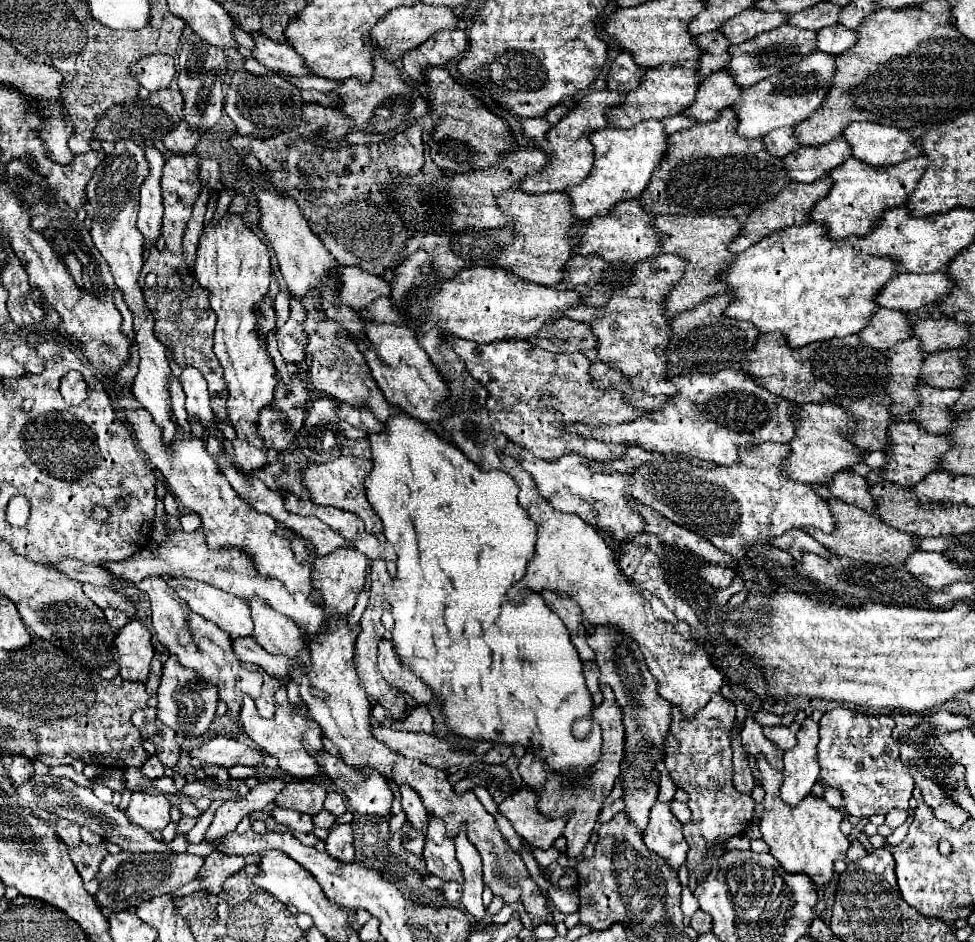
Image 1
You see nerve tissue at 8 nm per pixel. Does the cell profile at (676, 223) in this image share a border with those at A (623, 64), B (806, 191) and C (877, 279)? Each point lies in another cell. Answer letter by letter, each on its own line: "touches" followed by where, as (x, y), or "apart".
A: apart
B: touches (734, 239)
C: touches (722, 271)

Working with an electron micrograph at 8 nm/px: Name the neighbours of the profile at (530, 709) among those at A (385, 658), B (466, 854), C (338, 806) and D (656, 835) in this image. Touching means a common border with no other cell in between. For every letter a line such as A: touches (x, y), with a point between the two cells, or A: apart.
A: touches (411, 670)
B: apart
C: apart
D: apart

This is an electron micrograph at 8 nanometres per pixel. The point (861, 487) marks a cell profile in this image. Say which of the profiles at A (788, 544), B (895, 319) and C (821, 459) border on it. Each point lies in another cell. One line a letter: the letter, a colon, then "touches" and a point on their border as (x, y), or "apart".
A: apart
B: apart
C: touches (835, 474)

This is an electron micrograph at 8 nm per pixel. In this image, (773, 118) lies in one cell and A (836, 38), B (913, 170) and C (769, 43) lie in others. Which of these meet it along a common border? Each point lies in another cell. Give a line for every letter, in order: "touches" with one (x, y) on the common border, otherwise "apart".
A: touches (825, 52)
B: apart
C: touches (780, 69)

